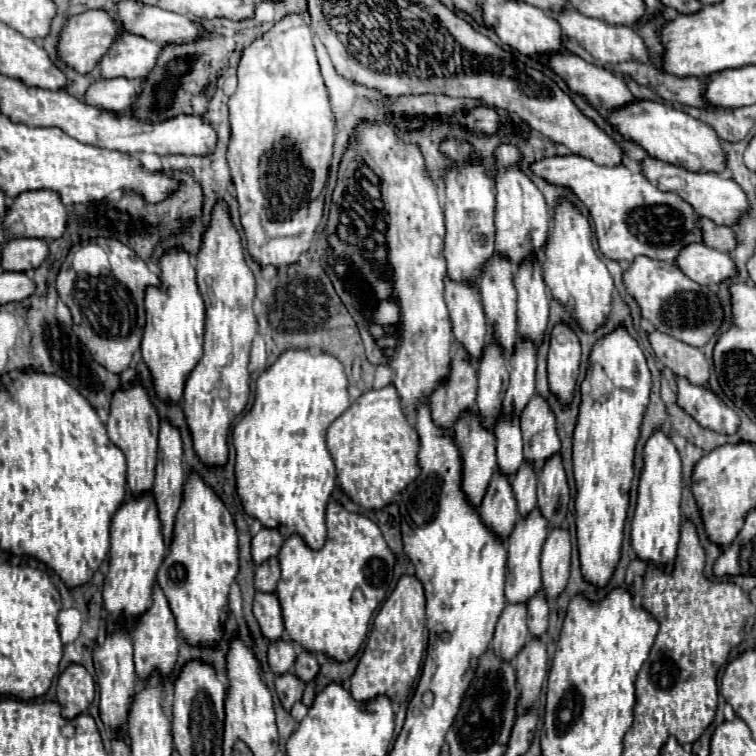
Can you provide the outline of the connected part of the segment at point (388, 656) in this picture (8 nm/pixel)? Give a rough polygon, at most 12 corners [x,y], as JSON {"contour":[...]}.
{"contour":[[401,576],[373,620],[351,694],[405,702],[419,674],[425,590]]}

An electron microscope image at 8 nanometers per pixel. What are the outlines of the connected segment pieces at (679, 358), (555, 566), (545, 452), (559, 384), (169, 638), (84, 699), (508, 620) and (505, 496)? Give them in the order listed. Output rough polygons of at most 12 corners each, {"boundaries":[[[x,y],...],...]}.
{"boundaries":[[[657,330],[649,334],[657,360],[695,386],[709,382],[701,348]],[[551,528],[543,544],[545,596],[557,598],[569,578],[571,534]],[[541,394],[521,412],[525,460],[541,466],[561,448],[555,414]],[[567,324],[549,334],[549,386],[573,398],[581,360],[577,334]],[[159,584],[133,622],[135,672],[169,676],[179,648],[175,616]],[[69,664],[57,680],[61,716],[87,712],[95,696],[93,676]],[[507,604],[491,648],[505,660],[529,640],[527,604]],[[495,470],[479,514],[505,538],[519,520],[509,476]]]}

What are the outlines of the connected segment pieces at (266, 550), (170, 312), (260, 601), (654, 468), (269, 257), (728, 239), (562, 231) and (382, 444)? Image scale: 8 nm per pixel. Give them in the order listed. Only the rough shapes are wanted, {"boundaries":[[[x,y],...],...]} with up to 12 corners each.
{"boundaries":[[[261,528],[253,536],[255,564],[277,556],[283,536],[275,528]],[[181,246],[145,290],[141,352],[179,402],[203,352],[205,304]],[[255,592],[253,614],[269,640],[283,636],[277,594]],[[655,430],[643,446],[631,544],[671,572],[681,458]],[[307,14],[241,54],[227,162],[247,250],[291,264],[335,140]],[[699,220],[705,244],[721,252],[737,246],[735,228]],[[553,210],[541,268],[585,332],[607,320],[613,278],[587,216]],[[393,384],[327,430],[345,494],[379,510],[421,472]]]}

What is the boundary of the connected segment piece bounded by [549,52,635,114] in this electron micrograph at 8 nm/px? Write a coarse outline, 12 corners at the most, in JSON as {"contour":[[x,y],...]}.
{"contour":[[575,54],[549,66],[601,114],[635,102],[627,82]]}

